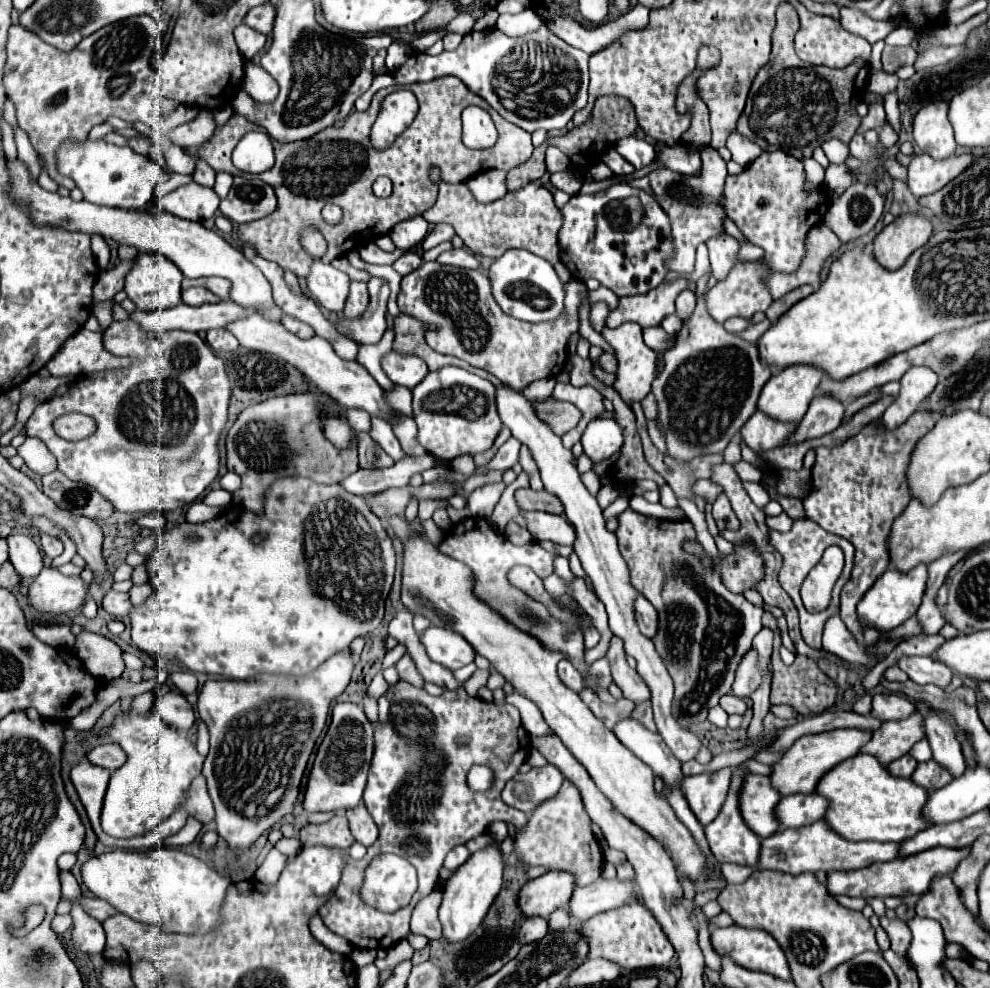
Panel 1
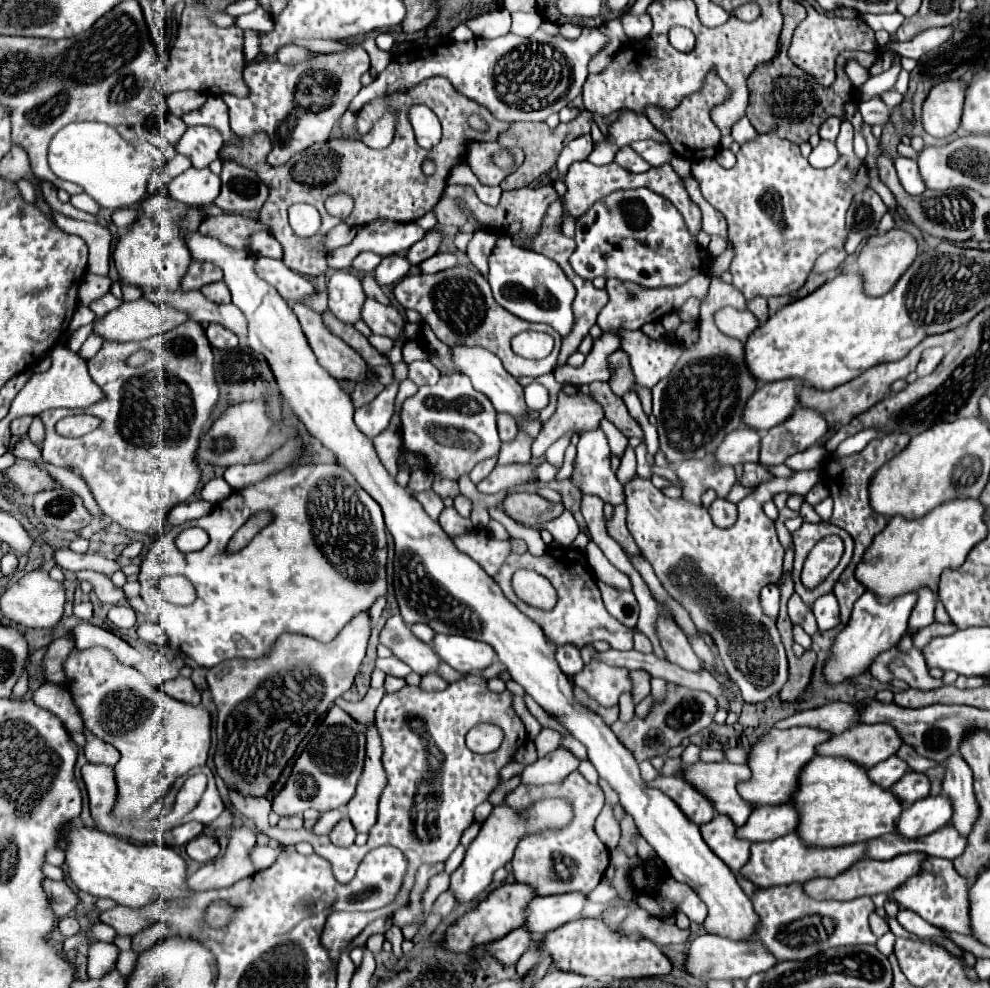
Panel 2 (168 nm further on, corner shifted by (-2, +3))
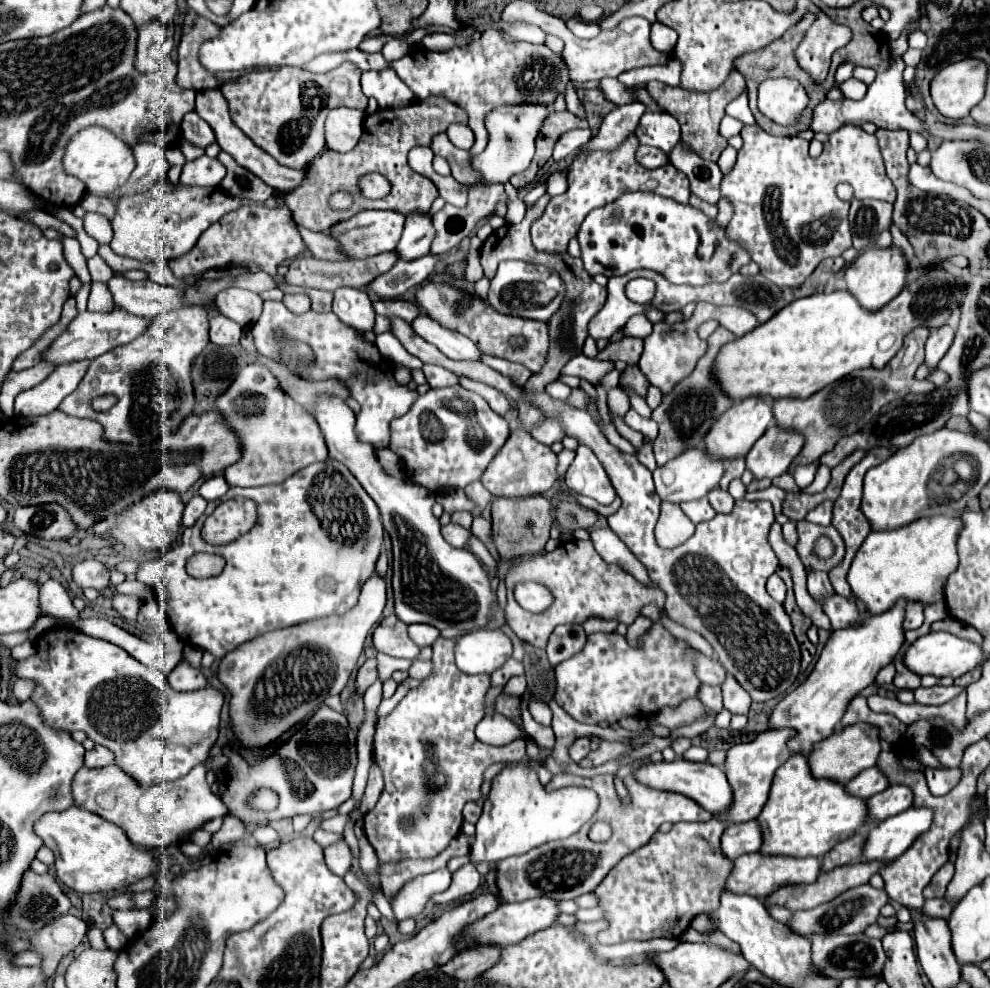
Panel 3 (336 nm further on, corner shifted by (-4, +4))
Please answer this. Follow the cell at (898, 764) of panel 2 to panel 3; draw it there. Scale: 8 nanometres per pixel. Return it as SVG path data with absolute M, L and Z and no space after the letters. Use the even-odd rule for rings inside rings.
M872 767L872 769L862 771L858 777L850 779L844 789L846 789L846 793L850 793L854 797L868 799L868 797L884 791L886 787L888 787L888 779L876 767Z

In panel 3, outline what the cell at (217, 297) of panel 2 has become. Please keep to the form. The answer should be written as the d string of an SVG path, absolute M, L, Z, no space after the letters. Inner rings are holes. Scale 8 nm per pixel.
M224 289L216 297L216 307L228 319L240 323L242 327L250 327L262 313L262 297L244 289Z

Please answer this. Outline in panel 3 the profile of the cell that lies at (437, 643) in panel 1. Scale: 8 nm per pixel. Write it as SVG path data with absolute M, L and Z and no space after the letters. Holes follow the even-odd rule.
M500 629L464 633L456 645L456 665L464 673L494 673L512 655L512 639Z

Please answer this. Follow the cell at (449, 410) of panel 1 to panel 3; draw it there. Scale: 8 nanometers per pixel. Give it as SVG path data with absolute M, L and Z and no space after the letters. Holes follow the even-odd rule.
M456 385L420 395L406 415L390 423L390 435L390 449L404 461L404 475L414 485L440 493L478 481L510 429L506 419L494 413L480 395Z

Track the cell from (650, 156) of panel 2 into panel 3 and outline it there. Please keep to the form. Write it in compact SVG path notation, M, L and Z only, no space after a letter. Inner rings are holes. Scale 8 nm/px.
M646 111L640 117L636 135L642 145L652 145L652 147L658 147L658 149L670 153L680 139L680 123L668 113Z

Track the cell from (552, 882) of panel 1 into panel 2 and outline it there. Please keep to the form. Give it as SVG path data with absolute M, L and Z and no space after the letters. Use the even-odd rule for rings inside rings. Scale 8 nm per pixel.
M502 884L500 888L496 888L494 892L490 892L490 896L478 904L476 910L468 912L466 916L462 916L454 926L448 928L446 934L446 942L444 946L452 952L468 952L472 946L482 944L482 942L492 942L492 940L500 940L504 938L510 930L520 928L526 922L526 912L528 912L528 904L536 898L536 892L528 886L528 884Z

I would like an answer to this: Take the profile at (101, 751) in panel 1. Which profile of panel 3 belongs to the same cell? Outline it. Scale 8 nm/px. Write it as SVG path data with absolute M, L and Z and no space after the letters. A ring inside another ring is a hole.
M96 745L90 753L84 755L84 767L88 767L88 769L106 767L106 765L110 765L110 763L114 763L114 757L112 757L112 753L110 753L108 749L104 749L102 745Z

